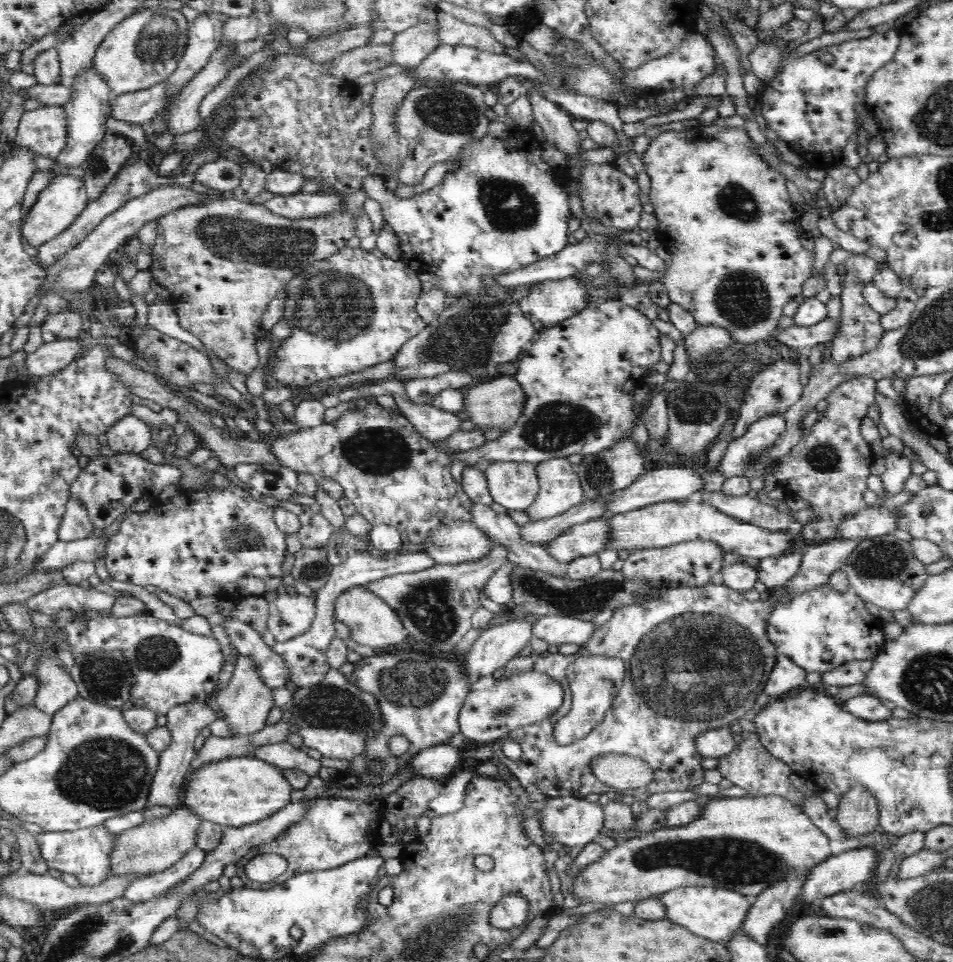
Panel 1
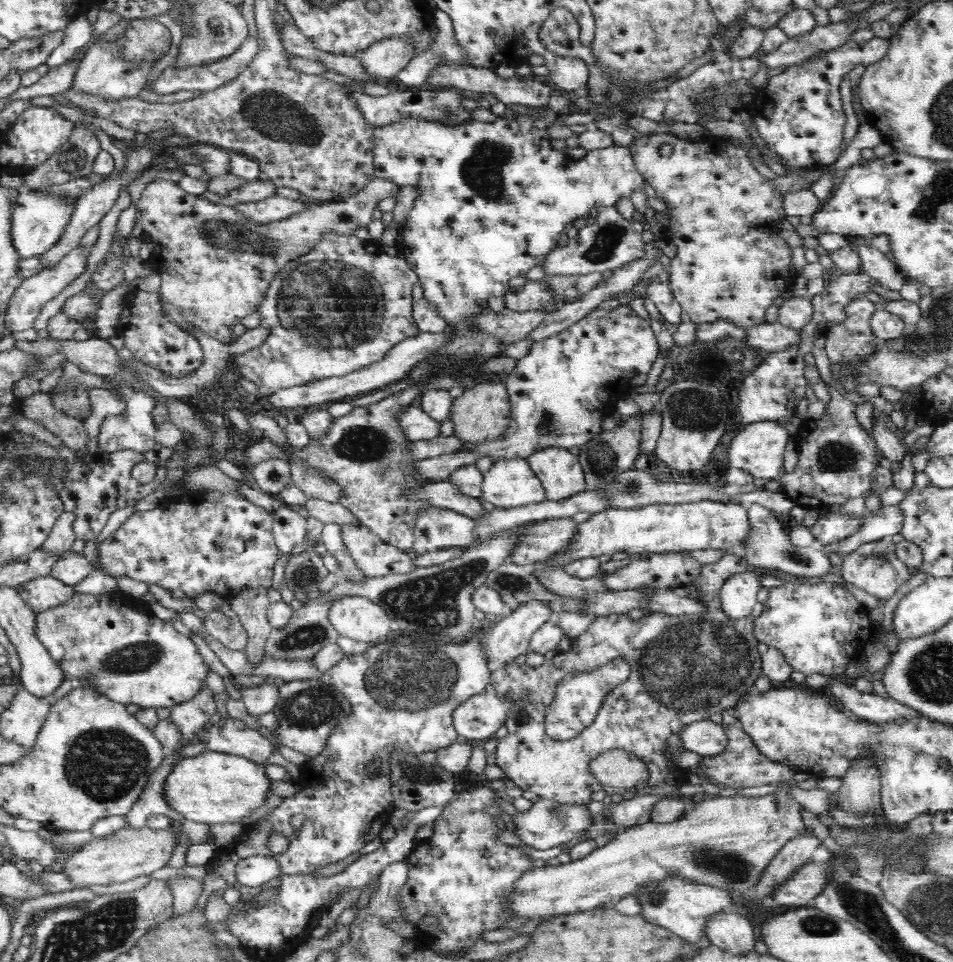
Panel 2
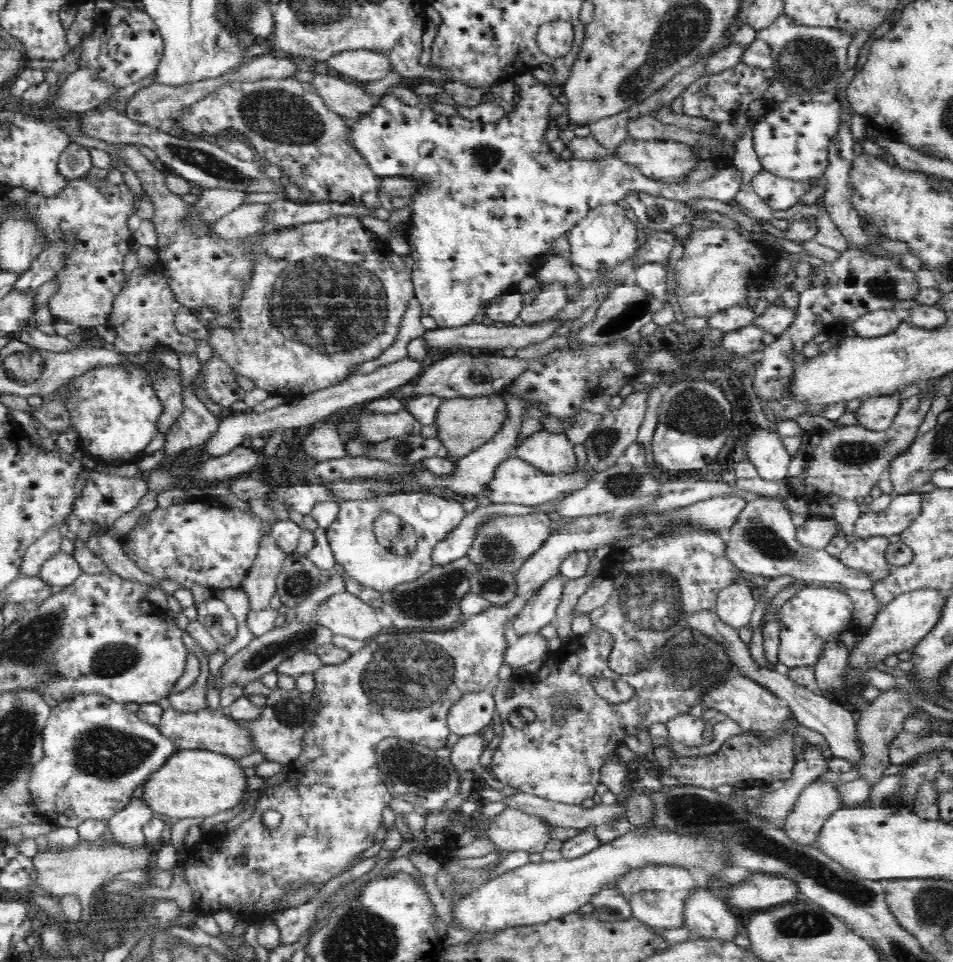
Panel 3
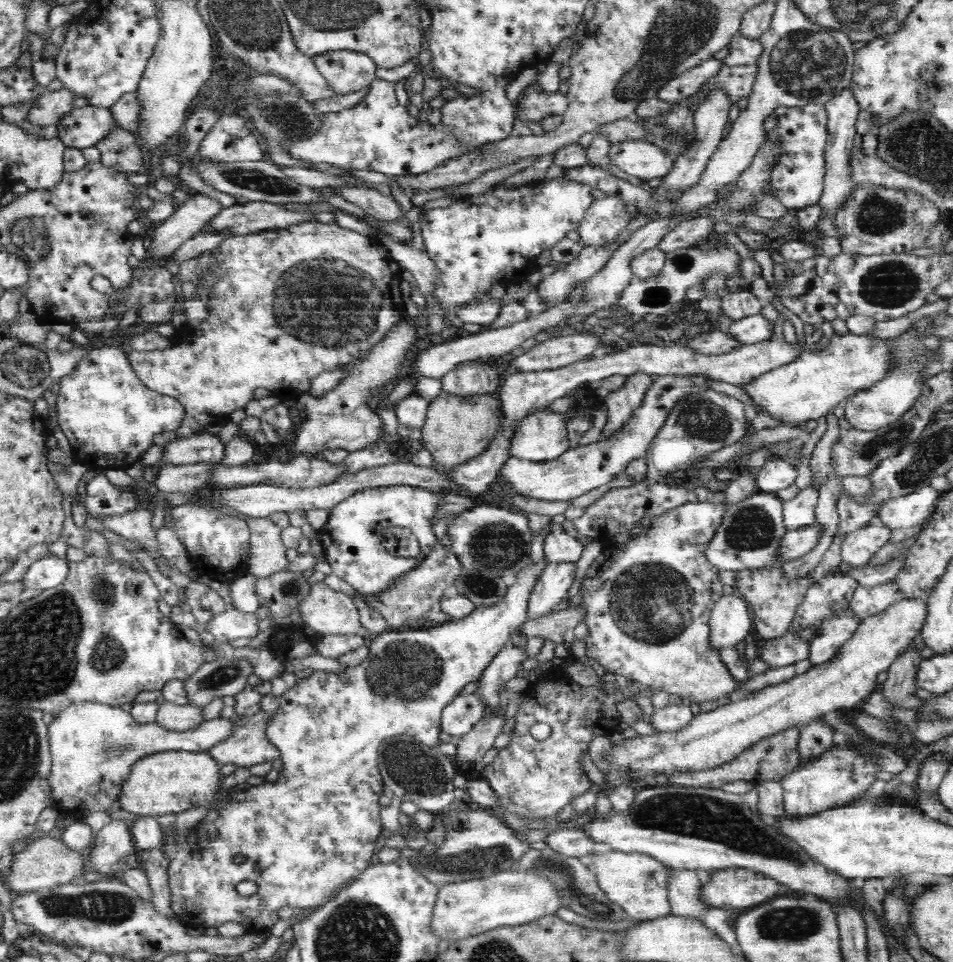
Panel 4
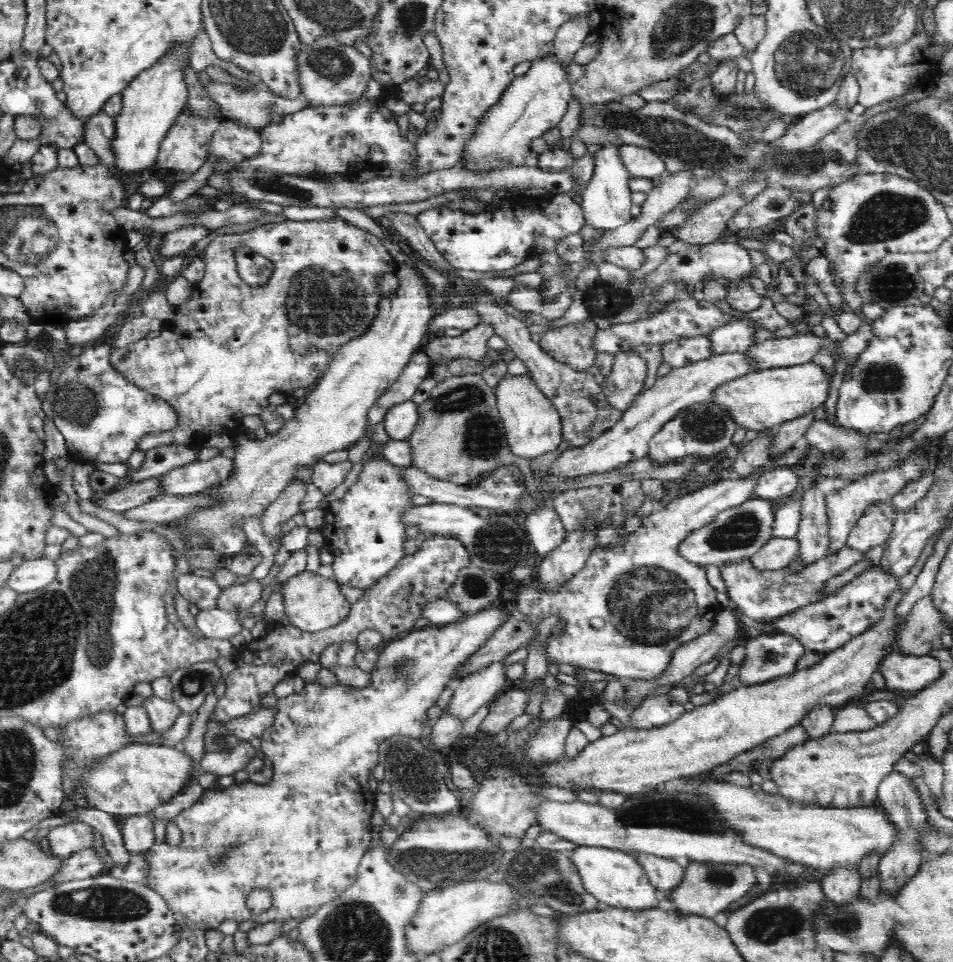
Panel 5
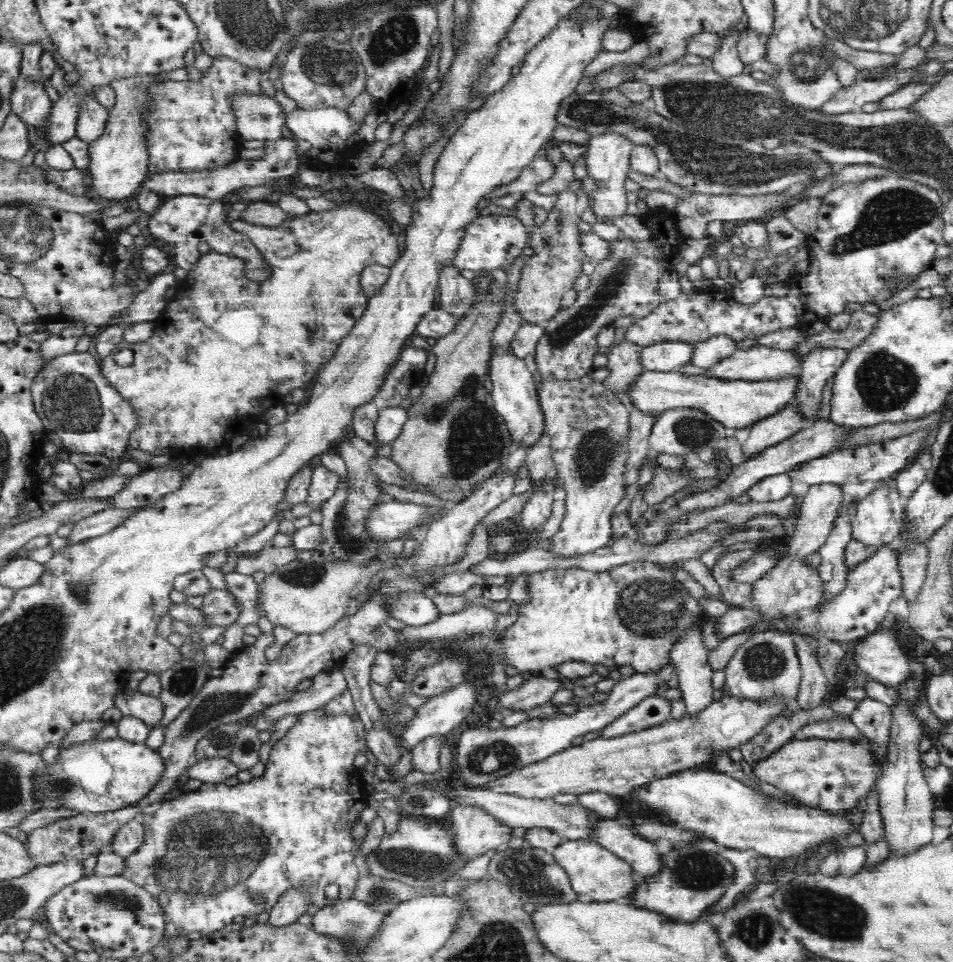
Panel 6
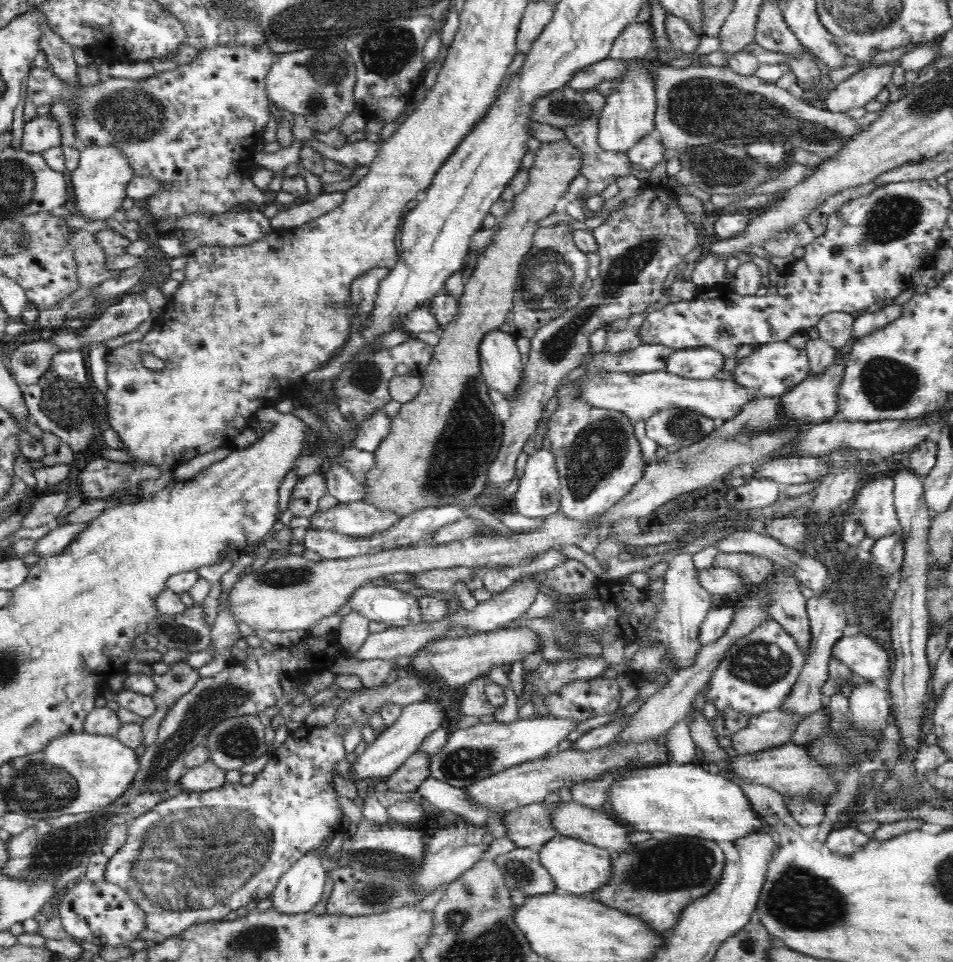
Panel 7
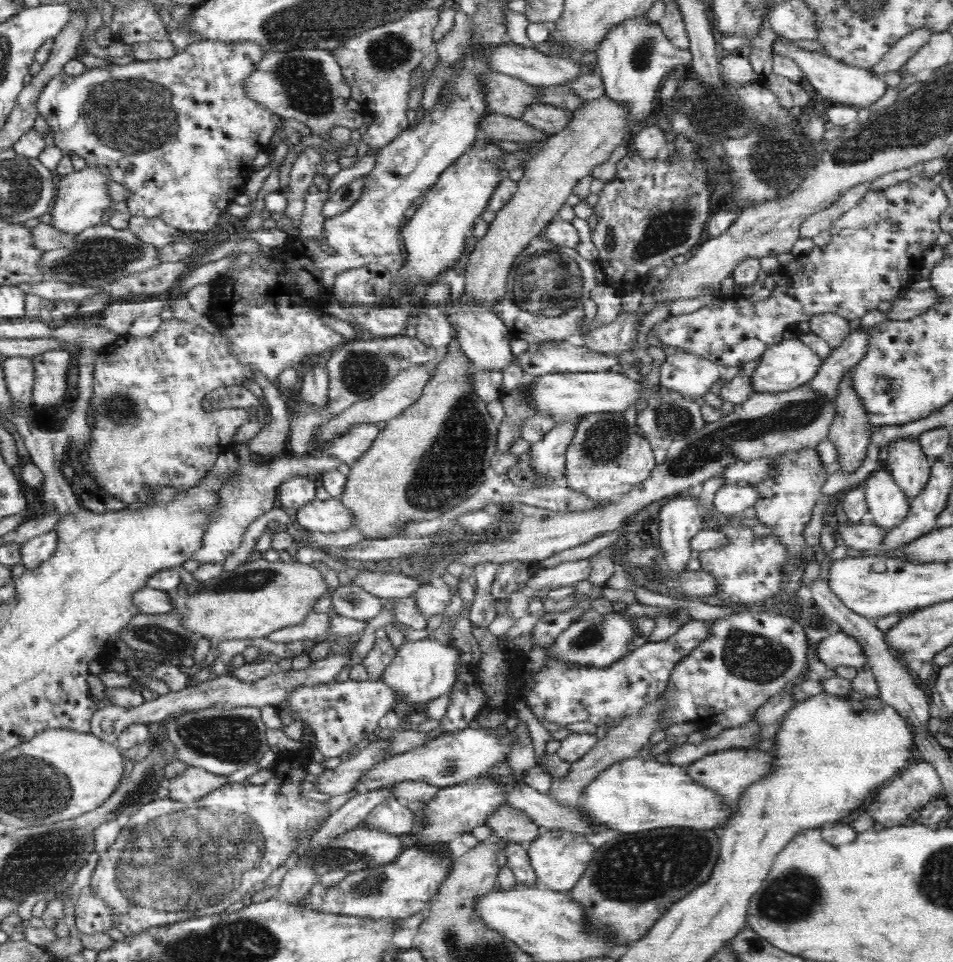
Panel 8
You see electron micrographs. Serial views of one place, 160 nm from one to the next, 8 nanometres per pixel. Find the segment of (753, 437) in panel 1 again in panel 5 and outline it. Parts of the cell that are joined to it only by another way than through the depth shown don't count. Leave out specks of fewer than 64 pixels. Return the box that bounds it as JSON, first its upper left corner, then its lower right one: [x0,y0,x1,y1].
[753,467,798,501]

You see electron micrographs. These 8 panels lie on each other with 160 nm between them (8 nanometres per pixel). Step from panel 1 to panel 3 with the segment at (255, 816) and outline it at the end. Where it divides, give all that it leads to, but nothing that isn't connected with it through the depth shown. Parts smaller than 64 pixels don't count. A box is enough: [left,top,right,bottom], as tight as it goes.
[137,750,248,820]

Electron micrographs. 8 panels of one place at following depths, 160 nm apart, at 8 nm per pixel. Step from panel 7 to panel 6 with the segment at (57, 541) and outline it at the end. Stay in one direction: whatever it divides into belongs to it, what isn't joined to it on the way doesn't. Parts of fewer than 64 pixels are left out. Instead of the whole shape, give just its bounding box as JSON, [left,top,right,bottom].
[64,509,134,545]

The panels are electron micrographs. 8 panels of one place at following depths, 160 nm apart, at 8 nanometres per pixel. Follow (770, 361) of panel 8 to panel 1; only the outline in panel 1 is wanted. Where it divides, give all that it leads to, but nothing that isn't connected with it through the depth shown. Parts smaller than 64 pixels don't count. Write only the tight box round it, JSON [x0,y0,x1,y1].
[485,461,539,510]

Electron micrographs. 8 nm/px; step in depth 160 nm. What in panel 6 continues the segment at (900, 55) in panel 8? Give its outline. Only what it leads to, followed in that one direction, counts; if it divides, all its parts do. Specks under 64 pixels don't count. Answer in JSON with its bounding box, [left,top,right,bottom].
[821,68,914,114]

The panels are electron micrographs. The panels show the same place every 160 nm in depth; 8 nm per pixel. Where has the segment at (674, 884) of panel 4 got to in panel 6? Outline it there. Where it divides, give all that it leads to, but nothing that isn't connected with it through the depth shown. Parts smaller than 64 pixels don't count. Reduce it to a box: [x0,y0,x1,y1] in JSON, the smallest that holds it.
[589,817,663,878]

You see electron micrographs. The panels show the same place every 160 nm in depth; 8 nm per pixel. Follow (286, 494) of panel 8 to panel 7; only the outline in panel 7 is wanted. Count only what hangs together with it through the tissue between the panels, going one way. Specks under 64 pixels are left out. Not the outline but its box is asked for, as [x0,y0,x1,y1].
[288,473,326,517]

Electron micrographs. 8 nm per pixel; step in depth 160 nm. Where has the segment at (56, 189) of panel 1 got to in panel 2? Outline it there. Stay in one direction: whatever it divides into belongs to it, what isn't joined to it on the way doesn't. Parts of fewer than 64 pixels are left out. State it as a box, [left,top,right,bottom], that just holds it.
[12,191,77,258]

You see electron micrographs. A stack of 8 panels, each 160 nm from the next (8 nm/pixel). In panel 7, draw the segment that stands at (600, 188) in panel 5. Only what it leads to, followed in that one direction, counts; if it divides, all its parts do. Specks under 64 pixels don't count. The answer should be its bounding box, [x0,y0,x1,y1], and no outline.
[599,58,657,153]

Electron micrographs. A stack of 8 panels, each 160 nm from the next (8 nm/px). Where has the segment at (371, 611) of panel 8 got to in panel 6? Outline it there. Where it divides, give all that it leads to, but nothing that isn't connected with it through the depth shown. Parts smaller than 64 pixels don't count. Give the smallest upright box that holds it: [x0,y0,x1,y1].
[384,590,440,626]

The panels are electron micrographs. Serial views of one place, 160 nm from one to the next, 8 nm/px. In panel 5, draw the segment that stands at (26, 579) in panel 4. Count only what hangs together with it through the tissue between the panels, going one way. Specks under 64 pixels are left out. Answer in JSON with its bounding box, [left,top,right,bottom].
[6,559,56,593]

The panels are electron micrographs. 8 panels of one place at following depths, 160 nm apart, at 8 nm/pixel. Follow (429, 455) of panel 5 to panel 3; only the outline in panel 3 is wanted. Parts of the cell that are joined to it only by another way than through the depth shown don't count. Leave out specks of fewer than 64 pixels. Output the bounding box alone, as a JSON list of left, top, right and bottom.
[435,393,509,459]

